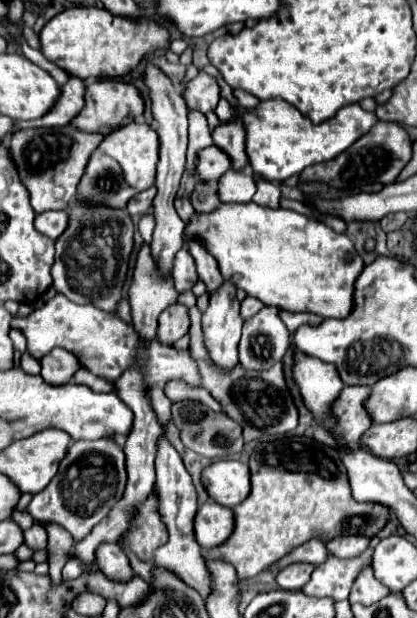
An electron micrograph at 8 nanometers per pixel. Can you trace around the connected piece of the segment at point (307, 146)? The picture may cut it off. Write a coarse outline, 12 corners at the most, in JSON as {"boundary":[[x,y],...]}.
{"boundary":[[285,100],[241,116],[253,174],[269,182],[333,160],[377,116],[349,104],[311,124]]}

